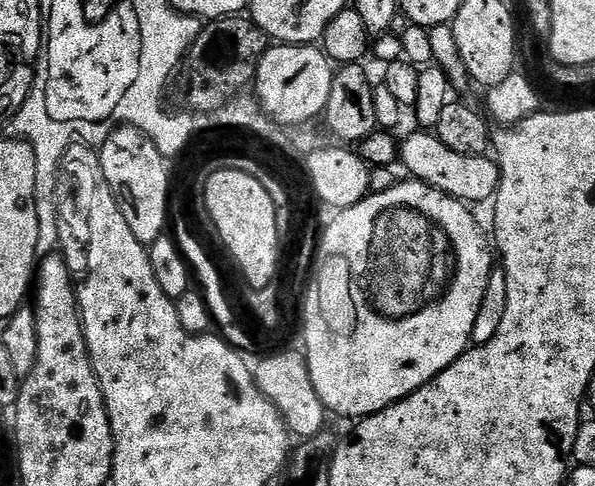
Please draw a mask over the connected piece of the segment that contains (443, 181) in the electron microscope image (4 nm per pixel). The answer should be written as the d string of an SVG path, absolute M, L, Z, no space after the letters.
M417 132L410 134L400 142L400 162L406 165L411 179L428 184L459 202L475 204L474 202L489 203L498 192L502 173L497 161L486 154L468 156L460 152L452 152L448 144L444 144L434 132Z

